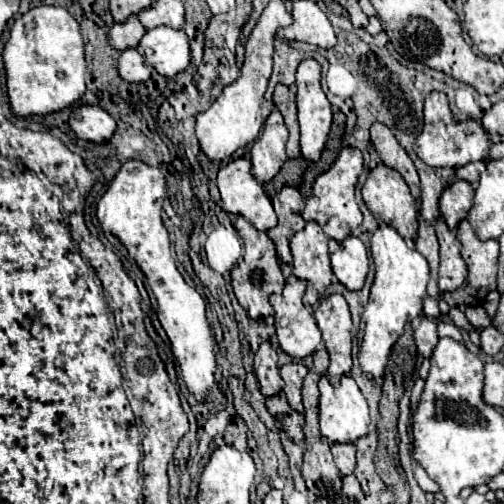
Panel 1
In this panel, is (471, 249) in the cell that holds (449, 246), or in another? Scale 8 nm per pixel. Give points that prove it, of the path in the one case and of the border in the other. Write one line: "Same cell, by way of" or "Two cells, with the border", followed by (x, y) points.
Two cells, with the border (441, 293), (457, 290), (468, 277), (467, 264), (462, 258), (461, 242), (458, 240), (456, 232)

